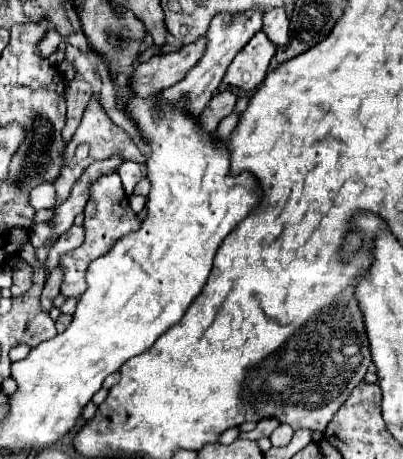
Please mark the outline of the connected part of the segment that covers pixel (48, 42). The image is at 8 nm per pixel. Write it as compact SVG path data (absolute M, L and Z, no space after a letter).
M49 30L43 38L43 42L39 42L39 54L49 56L59 48L59 44L61 44L61 34L57 30Z

